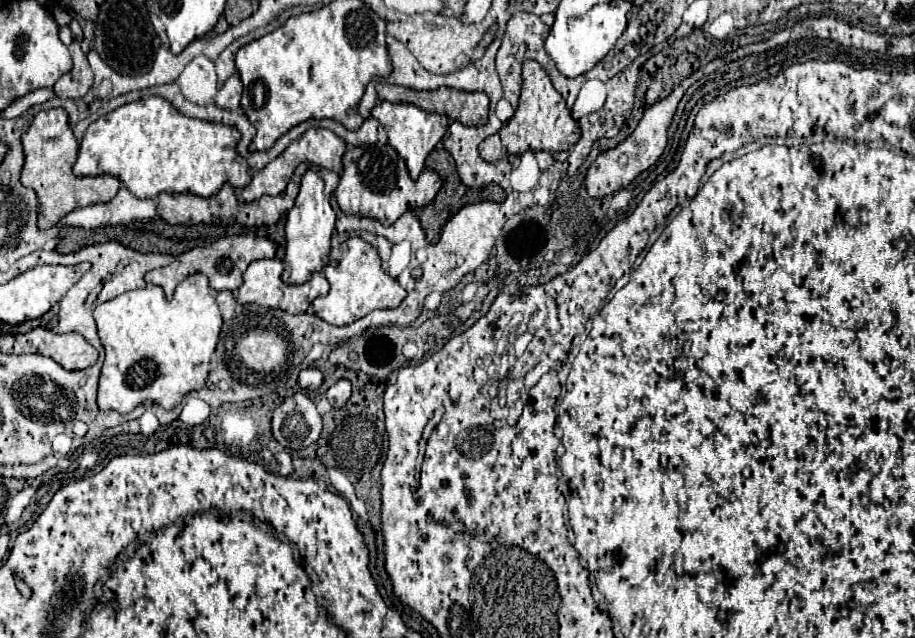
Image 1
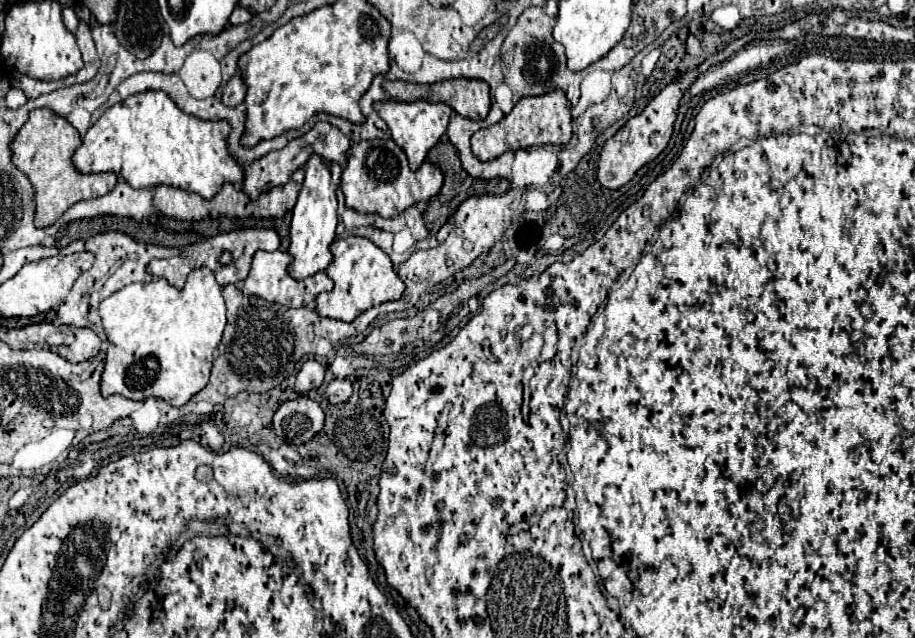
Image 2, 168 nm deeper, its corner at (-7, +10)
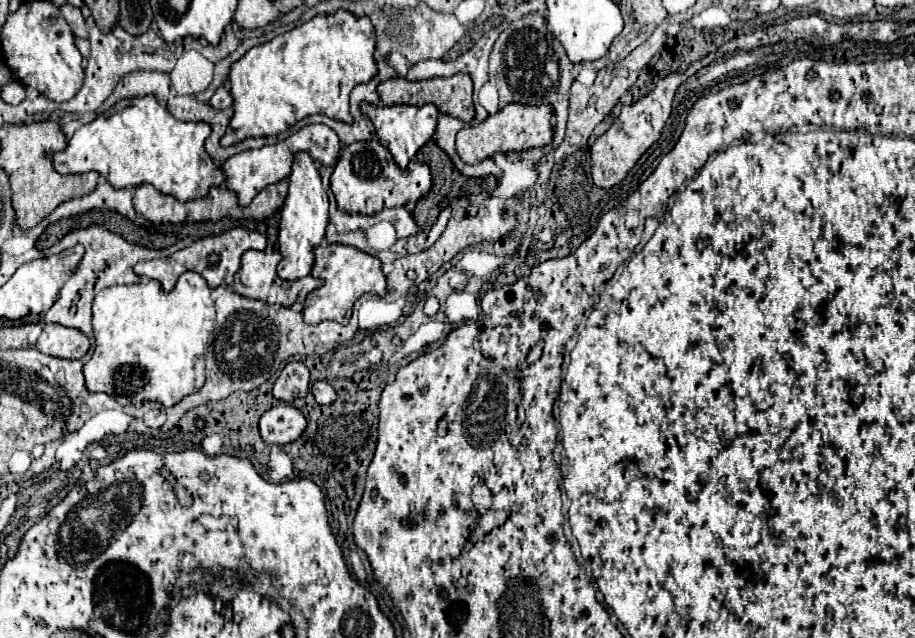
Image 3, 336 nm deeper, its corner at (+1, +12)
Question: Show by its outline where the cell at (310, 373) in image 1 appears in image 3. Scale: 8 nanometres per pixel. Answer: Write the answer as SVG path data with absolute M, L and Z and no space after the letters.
M302 361L288 363L274 383L274 397L292 403L296 397L304 397L310 389L310 371Z

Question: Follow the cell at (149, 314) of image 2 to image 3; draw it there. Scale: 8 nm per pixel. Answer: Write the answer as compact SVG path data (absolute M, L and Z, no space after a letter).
M182 273L170 293L156 279L108 287L94 297L92 315L96 349L84 365L90 393L108 393L120 405L160 401L164 407L174 407L182 397L202 389L204 349L214 331L216 309L212 291L200 273Z

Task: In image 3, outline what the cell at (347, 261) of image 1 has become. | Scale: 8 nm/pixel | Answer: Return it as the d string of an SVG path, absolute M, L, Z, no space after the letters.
M322 243L320 247L316 247L316 263L312 267L312 275L324 281L324 285L308 293L304 301L302 315L304 315L304 321L312 325L326 321L326 319L346 325L350 321L352 307L360 295L364 293L376 293L380 297L386 295L386 277L380 269L380 259L352 245Z

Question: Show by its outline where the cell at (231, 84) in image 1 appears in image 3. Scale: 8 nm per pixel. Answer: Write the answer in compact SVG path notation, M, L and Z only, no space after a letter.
M226 85L218 87L216 93L214 93L212 99L210 99L210 105L212 105L214 109L228 109L232 103L234 103L234 99L232 99L232 95L230 95L230 91L228 91Z

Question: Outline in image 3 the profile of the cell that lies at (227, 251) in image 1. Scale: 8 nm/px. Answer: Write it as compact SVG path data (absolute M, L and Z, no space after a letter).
M230 229L222 235L212 235L212 237L204 237L204 239L198 239L194 241L190 247L184 247L176 253L172 253L170 257L164 257L164 259L152 259L152 261L140 261L134 265L134 271L138 275L144 275L144 277L150 277L150 279L156 279L162 283L162 289L164 291L172 291L178 277L188 271L188 269L194 269L198 271L212 289L220 287L220 285L230 285L234 275L240 271L240 257L244 251L248 249L258 249L262 251L266 247L266 237L258 231L250 231L250 229Z

